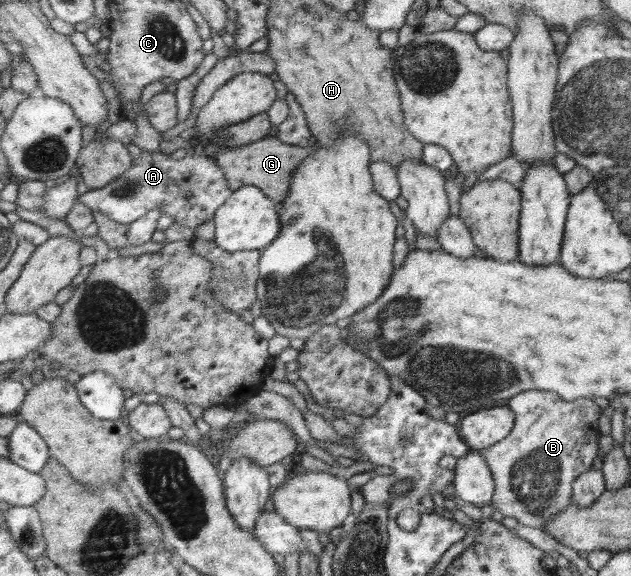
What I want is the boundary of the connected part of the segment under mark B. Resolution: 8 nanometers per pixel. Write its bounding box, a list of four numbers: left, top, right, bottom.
[476,390,602,530]

